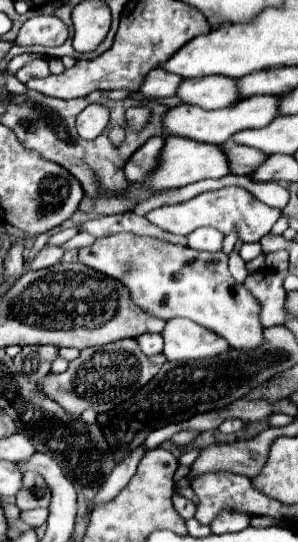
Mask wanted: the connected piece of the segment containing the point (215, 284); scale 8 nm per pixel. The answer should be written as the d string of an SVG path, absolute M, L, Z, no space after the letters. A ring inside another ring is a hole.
M118 233L96 239L90 247L82 247L78 261L122 281L130 289L132 299L160 319L168 321L174 317L186 317L212 329L224 337L230 347L240 351L252 351L264 343L260 301L256 301L242 283L232 279L228 271L228 255L222 251L196 251L152 237Z

